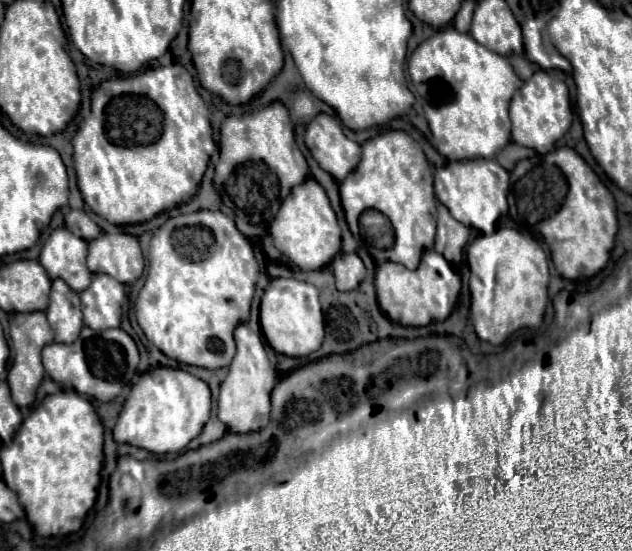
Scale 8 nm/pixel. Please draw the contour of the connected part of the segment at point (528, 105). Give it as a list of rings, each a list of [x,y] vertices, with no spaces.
[[[535,71],[531,79],[523,83],[523,87],[513,95],[509,105],[511,115],[511,137],[515,143],[523,147],[531,147],[537,153],[549,153],[557,139],[561,139],[568,131],[573,113],[570,107],[569,93],[565,82],[553,79],[549,71]]]

